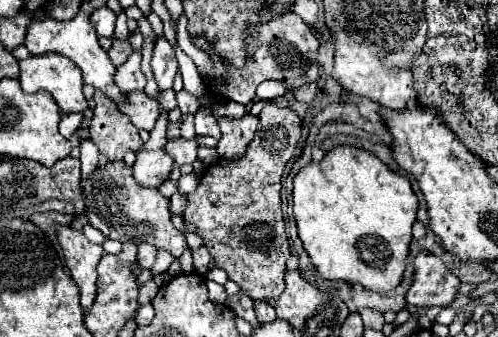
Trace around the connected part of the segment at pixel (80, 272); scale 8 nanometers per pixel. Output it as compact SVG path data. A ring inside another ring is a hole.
M57 226L57 238L65 254L65 266L81 290L81 308L87 312L95 300L95 266L103 256L103 248L89 242L83 232L69 226Z

